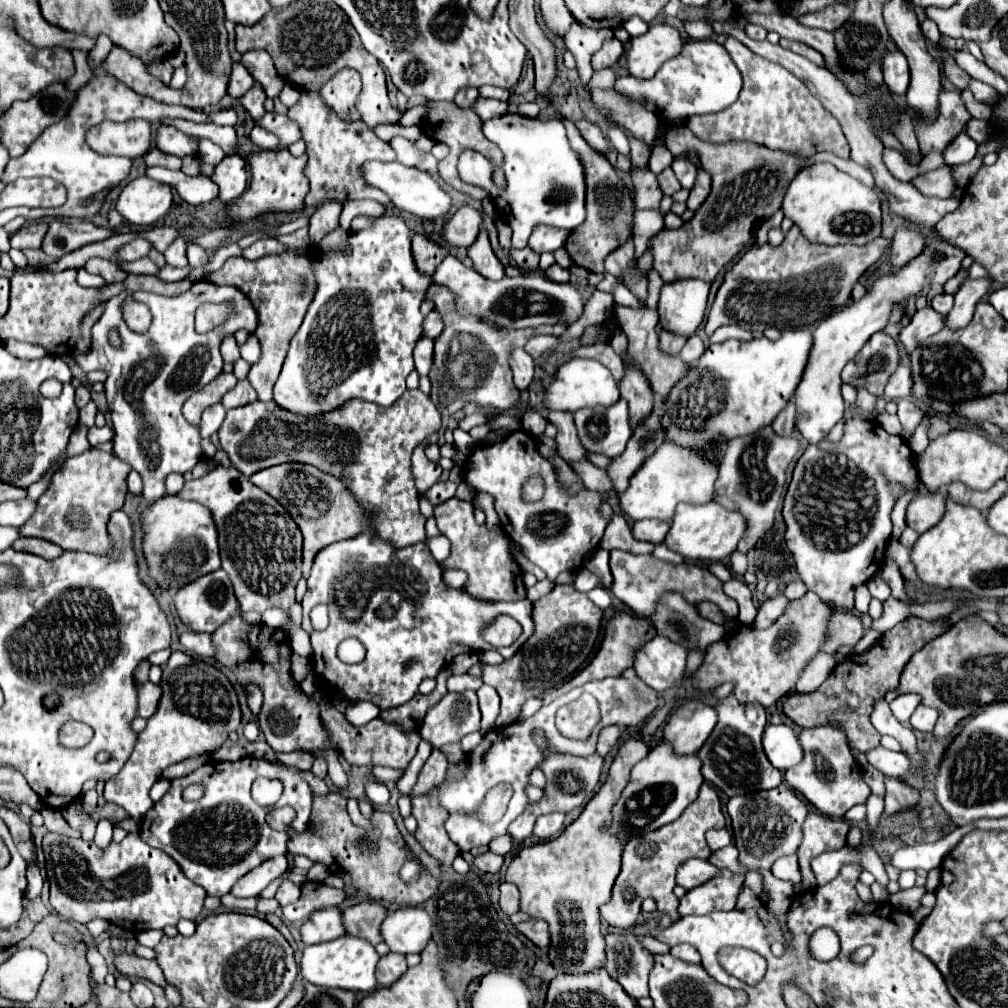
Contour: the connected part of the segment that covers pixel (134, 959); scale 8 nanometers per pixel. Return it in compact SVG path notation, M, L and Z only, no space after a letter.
M121 953L121 955L115 955L113 963L115 963L117 971L123 973L123 975L127 975L127 977L133 975L133 977L149 979L155 985L165 987L165 977L163 977L163 973L161 973L161 969L159 969L159 965L155 961L137 957L135 953Z

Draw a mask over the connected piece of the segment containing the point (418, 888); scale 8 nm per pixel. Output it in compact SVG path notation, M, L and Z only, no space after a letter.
M329 791L327 795L313 795L313 807L311 807L311 823L313 827L309 827L303 833L289 833L289 853L299 853L299 855L307 855L313 861L321 861L329 867L331 873L339 875L345 885L355 887L357 891L367 893L371 899L377 901L389 901L389 903L399 903L399 905L421 905L423 901L427 901L435 891L437 891L437 879L431 877L429 873L423 873L421 879L417 883L403 883L399 879L399 869L403 865L403 861L409 857L409 849L393 821L393 817L385 811L375 811L371 817L371 823L375 825L375 831L369 833L361 827L355 827L351 823L351 819L347 817L347 799L339 793L339 791Z

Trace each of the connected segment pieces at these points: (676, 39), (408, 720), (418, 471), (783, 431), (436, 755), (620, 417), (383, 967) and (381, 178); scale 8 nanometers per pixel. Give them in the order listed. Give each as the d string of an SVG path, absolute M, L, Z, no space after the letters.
M665 23L651 25L645 35L633 37L627 51L627 71L637 79L651 79L655 71L673 59L683 47L677 29Z
M444 667L436 677L436 688L429 695L415 695L413 701L397 707L381 711L381 719L387 723L397 723L403 729L419 729L421 721L429 707L433 707L447 693L446 681L452 674L451 668Z
M435 432L427 437L421 445L417 445L413 451L413 477L415 477L415 485L421 493L425 493L431 485L435 485L441 475L441 469L437 469L437 465L425 457L425 447L435 445L437 439L439 439L438 433Z
M791 399L789 405L785 405L785 409L773 419L773 423L771 423L773 431L779 435L791 435L793 427L795 427L795 415L797 415L797 409L795 409L795 403Z
M433 749L431 757L425 761L421 773L419 773L419 779L413 787L413 795L425 795L429 793L433 787L437 787L445 775L447 775L447 767L449 767L449 761L445 757L445 753L441 749Z
M619 399L609 409L591 407L575 413L575 425L581 445L591 453L605 457L617 457L625 451L633 427L629 421L629 407L625 399Z
M387 953L377 965L377 983L379 987L393 985L407 971L407 961L399 953Z
M367 161L363 165L363 177L365 181L369 181L371 185L379 187L383 193L389 195L389 199L393 201L393 205L401 211L413 213L421 219L437 219L437 217L445 217L451 213L453 207L453 199L447 191L441 189L441 185L425 171L417 169L417 167L405 167L397 161L393 163L381 163L381 161Z

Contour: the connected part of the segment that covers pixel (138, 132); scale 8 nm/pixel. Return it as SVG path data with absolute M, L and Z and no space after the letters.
M133 119L125 123L103 121L87 133L87 145L101 155L123 155L137 159L151 147L151 123Z

